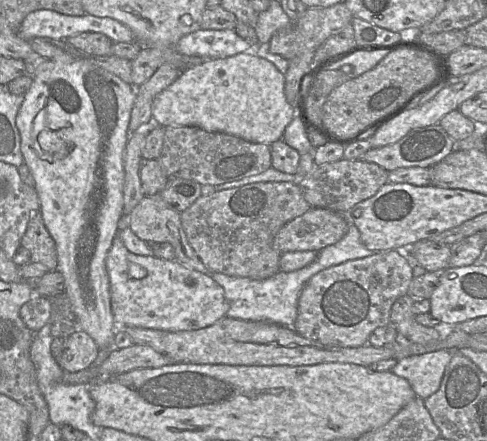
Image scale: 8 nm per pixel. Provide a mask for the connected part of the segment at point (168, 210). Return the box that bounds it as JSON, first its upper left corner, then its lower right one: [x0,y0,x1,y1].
[129,195,213,275]

